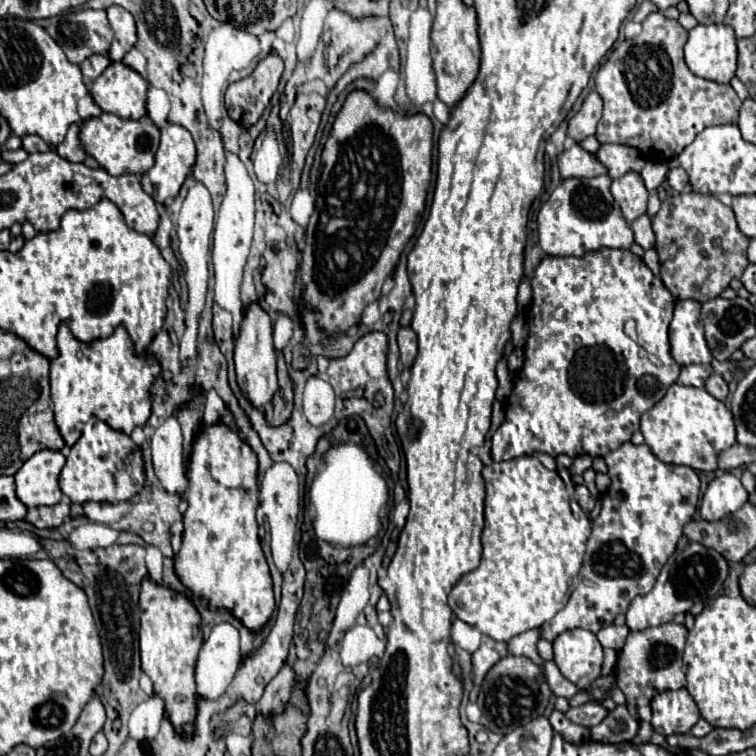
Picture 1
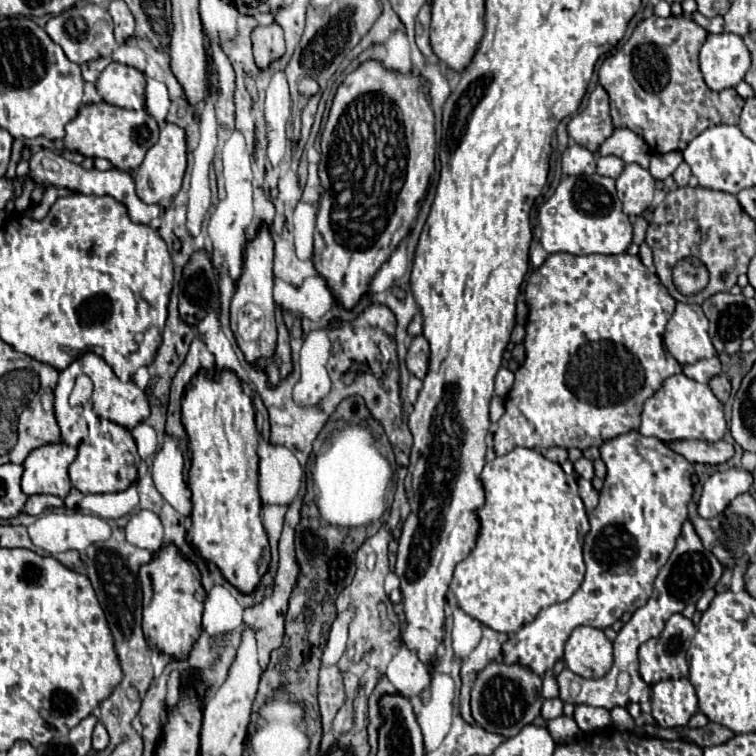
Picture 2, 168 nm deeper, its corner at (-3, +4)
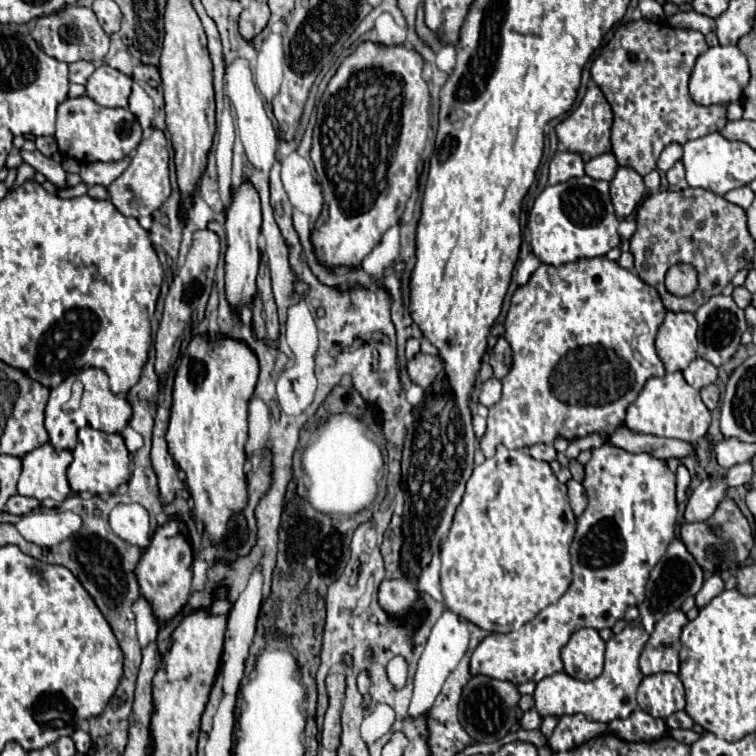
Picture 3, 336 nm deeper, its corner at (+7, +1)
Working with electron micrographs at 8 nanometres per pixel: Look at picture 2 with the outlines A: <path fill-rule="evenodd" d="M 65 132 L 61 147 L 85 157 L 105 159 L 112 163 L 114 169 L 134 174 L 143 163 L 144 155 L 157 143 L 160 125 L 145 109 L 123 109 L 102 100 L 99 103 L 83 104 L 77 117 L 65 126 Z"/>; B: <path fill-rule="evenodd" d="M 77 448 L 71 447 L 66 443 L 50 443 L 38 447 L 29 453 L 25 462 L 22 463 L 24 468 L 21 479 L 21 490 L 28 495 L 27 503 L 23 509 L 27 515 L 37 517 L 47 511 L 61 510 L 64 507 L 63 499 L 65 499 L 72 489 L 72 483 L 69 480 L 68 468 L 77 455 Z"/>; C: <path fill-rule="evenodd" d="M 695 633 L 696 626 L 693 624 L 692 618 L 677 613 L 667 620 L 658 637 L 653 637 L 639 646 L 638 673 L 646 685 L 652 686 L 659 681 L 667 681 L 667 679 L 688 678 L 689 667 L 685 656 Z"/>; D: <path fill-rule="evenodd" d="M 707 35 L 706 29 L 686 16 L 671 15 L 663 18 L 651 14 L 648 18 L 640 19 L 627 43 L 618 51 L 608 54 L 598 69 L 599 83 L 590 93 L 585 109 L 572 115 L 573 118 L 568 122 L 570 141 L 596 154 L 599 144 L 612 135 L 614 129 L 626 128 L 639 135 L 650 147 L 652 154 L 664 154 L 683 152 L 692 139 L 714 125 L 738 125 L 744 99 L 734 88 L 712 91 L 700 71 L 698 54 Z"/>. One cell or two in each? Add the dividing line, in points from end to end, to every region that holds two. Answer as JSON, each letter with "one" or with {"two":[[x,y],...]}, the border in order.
{"A":"one","B":{"two":[[28,496],[31,494],[47,493],[62,499]]},"C":"one","D":{"two":[[598,84],[608,95],[610,121],[614,128]]}}

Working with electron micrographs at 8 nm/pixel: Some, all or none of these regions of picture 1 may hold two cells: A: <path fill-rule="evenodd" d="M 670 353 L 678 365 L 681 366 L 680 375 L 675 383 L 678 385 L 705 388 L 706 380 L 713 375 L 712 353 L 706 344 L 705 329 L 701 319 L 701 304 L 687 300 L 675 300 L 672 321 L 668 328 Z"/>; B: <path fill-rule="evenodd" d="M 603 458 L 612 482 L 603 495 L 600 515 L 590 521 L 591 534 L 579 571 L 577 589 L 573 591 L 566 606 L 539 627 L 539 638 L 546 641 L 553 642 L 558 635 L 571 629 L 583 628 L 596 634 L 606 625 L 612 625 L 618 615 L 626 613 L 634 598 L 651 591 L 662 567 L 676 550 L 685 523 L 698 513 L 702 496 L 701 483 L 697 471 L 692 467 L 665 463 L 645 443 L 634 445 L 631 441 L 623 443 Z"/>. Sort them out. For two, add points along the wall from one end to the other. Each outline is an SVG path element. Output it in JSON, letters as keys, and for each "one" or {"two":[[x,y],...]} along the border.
{"A":{"two":[[709,364],[693,363],[681,366]]},"B":"one"}

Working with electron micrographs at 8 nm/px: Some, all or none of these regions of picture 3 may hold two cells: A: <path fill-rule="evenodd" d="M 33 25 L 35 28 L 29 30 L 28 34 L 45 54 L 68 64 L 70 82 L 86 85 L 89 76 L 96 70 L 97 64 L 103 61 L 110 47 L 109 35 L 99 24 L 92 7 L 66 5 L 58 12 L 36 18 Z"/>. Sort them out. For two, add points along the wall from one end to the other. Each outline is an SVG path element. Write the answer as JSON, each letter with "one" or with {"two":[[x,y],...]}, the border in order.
{"A":{"two":[[96,64],[88,60],[79,59],[68,65]]}}

